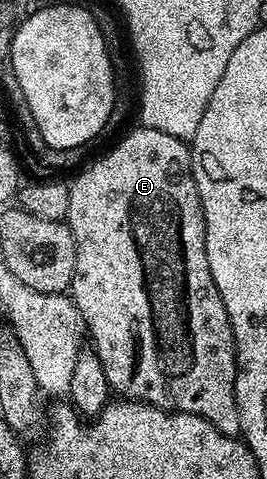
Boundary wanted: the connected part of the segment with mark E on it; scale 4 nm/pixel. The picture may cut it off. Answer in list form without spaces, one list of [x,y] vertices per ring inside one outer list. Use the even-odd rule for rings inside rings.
[[[140,125],[137,126],[137,131],[132,131],[113,151],[105,153],[101,159],[96,159],[76,180],[71,180],[70,183],[70,213],[67,217],[67,225],[73,233],[73,241],[76,246],[76,260],[74,261],[72,284],[70,286],[70,298],[76,305],[77,311],[80,312],[80,318],[83,326],[86,328],[86,335],[92,338],[90,343],[91,350],[96,352],[96,356],[102,361],[104,372],[106,373],[106,381],[109,388],[117,396],[130,399],[133,401],[143,401],[145,403],[153,403],[156,407],[167,408],[169,404],[177,411],[185,411],[191,415],[202,417],[206,421],[210,421],[210,425],[214,425],[224,435],[233,437],[241,434],[240,429],[240,414],[238,413],[238,405],[236,404],[236,338],[232,336],[232,326],[230,325],[230,317],[226,313],[226,305],[222,301],[222,297],[218,293],[218,289],[214,285],[214,277],[210,273],[210,261],[206,261],[206,237],[204,236],[204,214],[200,208],[200,198],[198,197],[198,189],[196,182],[192,176],[192,153],[189,144],[185,140],[178,137],[170,137],[170,133],[162,133],[158,129],[150,129],[149,127]]]

